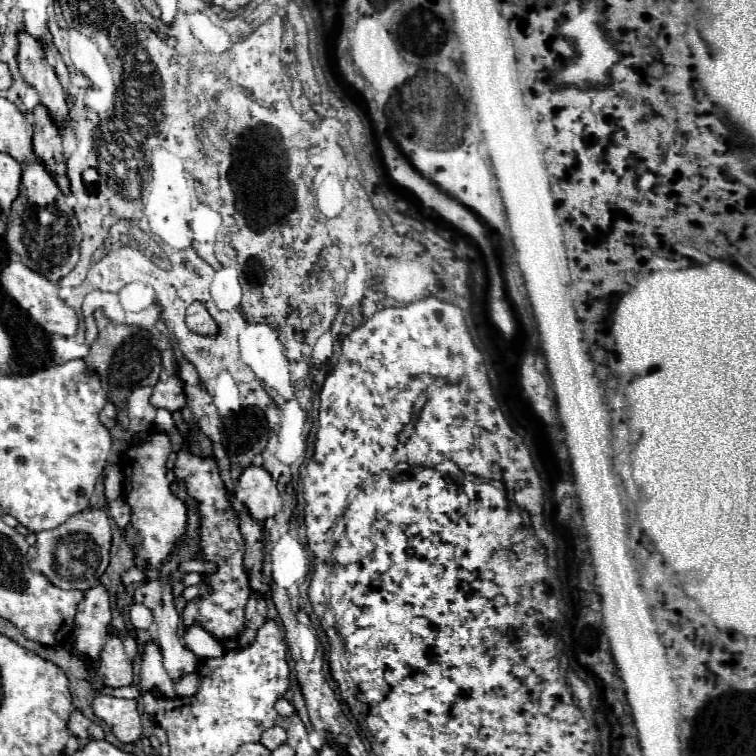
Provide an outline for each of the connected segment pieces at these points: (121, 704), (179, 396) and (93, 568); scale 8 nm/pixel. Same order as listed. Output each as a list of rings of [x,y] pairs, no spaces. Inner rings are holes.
[[[99,693],[93,701],[93,713],[111,727],[113,735],[121,743],[133,743],[143,733],[137,701],[133,699],[117,699],[113,695]]]
[[[173,375],[167,381],[159,381],[153,387],[151,405],[153,407],[163,407],[163,409],[167,409],[171,413],[183,409],[187,405],[187,401],[185,401],[185,393],[183,393],[181,379],[177,375]]]
[[[87,509],[81,511],[69,521],[61,523],[57,529],[35,533],[37,541],[27,553],[29,567],[47,577],[59,589],[89,589],[99,583],[101,575],[109,565],[109,547],[111,547],[111,525],[105,509]]]

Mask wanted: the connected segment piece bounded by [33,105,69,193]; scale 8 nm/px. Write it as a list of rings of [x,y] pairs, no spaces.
[[[37,105],[37,109],[35,109],[33,153],[45,165],[47,173],[53,179],[57,179],[57,185],[61,187],[61,191],[67,193],[69,183],[65,179],[65,159],[63,159],[63,145],[59,141],[59,129],[51,121],[51,117],[43,105]]]

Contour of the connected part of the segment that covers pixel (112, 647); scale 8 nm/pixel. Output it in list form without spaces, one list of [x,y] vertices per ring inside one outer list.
[[[111,635],[99,655],[99,677],[107,687],[125,687],[133,681],[133,665],[123,651],[123,643],[117,635]]]

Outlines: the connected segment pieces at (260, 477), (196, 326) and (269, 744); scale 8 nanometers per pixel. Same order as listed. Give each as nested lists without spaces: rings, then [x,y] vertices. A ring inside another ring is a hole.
[[[247,467],[235,485],[235,497],[245,505],[247,513],[263,523],[281,511],[281,495],[275,481],[263,467]]]
[[[199,301],[187,307],[187,327],[199,335],[215,335],[219,331],[215,319],[209,315],[209,311]]]
[[[275,725],[275,727],[265,729],[265,733],[261,735],[261,745],[265,745],[269,751],[273,751],[273,749],[277,749],[279,745],[283,745],[285,739],[287,739],[285,729],[279,727],[279,725]]]

